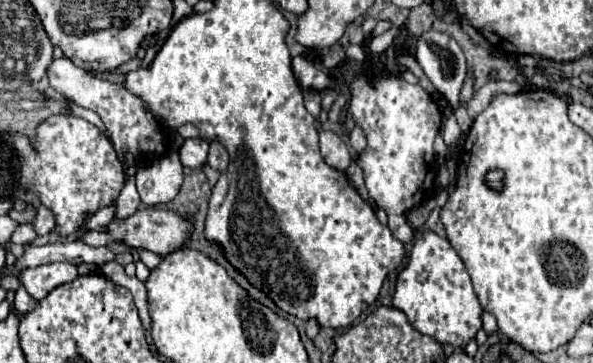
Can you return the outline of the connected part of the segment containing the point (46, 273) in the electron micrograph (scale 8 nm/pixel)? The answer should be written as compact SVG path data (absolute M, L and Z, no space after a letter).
M50 263L50 265L40 265L40 267L32 267L26 269L20 279L24 289L28 291L28 295L32 295L34 299L44 299L54 287L74 281L78 277L76 265L70 263Z

